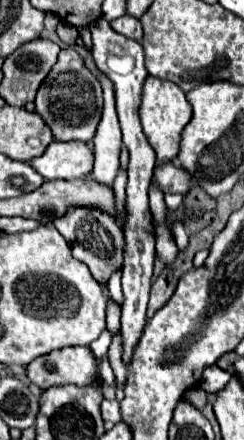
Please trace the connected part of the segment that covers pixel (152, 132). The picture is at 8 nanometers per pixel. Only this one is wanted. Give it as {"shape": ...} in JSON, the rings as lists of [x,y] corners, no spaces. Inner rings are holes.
{"shape":[[[152,76],[146,78],[142,104],[140,104],[140,120],[142,120],[144,132],[146,132],[146,136],[150,140],[150,146],[156,152],[156,164],[170,162],[170,160],[174,160],[178,156],[182,130],[190,122],[190,116],[192,116],[192,106],[186,100],[180,86],[176,86],[176,84],[168,82],[168,80],[152,78]]]}

